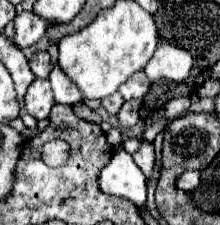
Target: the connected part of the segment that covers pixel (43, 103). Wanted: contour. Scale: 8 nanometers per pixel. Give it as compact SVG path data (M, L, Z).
M33 80L25 94L25 112L37 120L43 120L49 116L53 104L55 100L49 80Z

